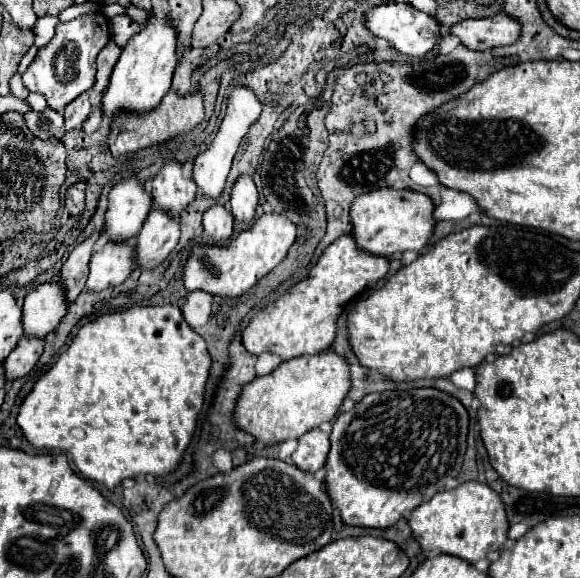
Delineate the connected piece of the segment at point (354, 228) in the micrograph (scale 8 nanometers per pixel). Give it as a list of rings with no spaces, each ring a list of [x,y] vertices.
[[[381,188],[351,202],[351,236],[355,238],[357,248],[373,256],[387,258],[405,250],[423,252],[433,228],[433,202],[429,196],[419,192]]]

